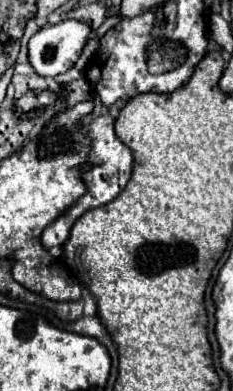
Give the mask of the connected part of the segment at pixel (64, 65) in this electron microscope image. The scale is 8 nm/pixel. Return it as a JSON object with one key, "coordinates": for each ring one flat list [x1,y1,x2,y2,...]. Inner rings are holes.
{"coordinates":[[63,20,57,26,41,28,29,40,29,64,39,76,53,78,73,68,83,52,83,46,91,34,89,24,77,20]]}

